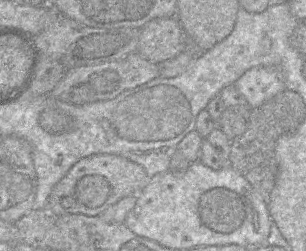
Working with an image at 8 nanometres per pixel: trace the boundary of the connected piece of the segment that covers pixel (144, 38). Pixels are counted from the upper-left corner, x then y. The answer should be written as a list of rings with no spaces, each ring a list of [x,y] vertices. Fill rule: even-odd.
[[[176,17],[152,19],[139,29],[137,52],[145,59],[159,64],[181,53],[186,38]]]

